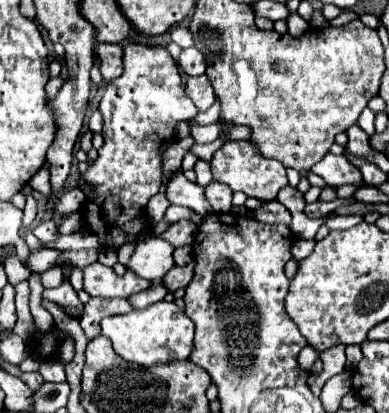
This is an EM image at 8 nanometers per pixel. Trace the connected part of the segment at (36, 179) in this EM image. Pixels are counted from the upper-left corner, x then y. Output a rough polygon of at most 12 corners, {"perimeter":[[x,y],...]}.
{"perimeter":[[41,167],[29,181],[33,191],[51,195],[49,169]]}

